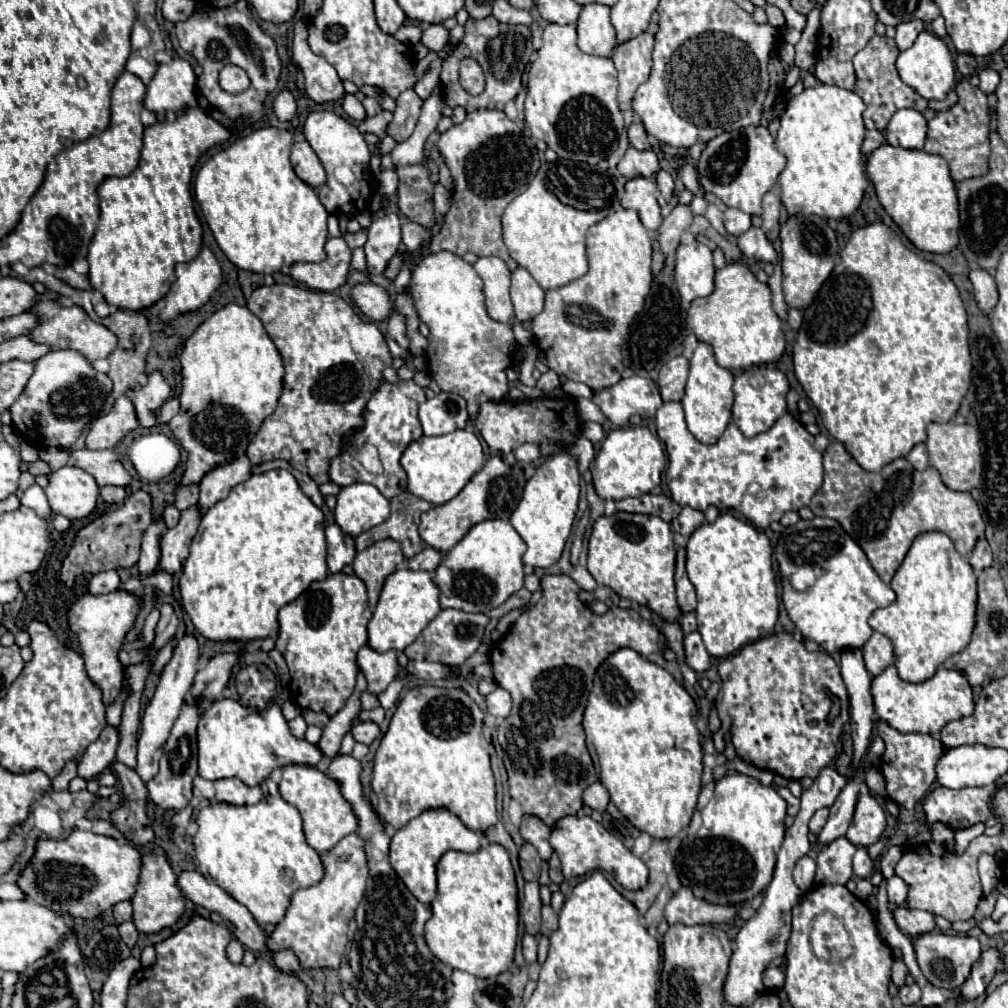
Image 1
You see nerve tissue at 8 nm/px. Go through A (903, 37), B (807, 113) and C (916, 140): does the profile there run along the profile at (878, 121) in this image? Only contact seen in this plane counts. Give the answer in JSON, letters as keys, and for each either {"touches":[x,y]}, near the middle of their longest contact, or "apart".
{"A":{"touches":[896,44]},"B":{"touches":[861,99]},"C":{"touches":[900,109]}}

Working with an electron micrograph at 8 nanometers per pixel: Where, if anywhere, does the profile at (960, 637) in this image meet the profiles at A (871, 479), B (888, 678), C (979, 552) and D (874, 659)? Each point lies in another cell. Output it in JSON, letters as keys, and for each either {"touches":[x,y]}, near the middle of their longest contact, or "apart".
{"A":{"touches":[922,533]},"B":{"touches":[910,681]},"C":{"touches":[971,566]},"D":{"touches":[890,642]}}

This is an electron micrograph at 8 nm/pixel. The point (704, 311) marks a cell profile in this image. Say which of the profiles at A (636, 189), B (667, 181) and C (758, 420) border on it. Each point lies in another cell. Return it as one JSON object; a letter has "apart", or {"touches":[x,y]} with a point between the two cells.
{"A":"apart","B":"apart","C":{"touches":[756,365]}}

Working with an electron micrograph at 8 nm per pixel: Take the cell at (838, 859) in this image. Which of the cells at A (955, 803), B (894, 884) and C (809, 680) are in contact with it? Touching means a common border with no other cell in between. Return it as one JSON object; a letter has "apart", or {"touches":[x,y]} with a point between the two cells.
{"A":"apart","B":"apart","C":"apart"}

